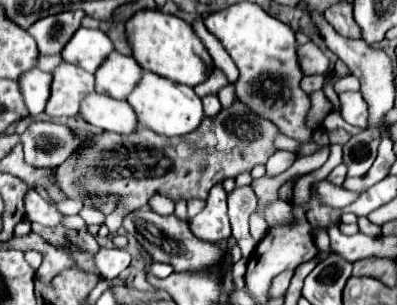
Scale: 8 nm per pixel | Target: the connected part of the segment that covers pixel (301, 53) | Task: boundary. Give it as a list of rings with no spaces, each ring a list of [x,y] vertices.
[[[308,42],[298,48],[298,60],[304,74],[326,74],[330,66],[328,56],[314,42]]]

